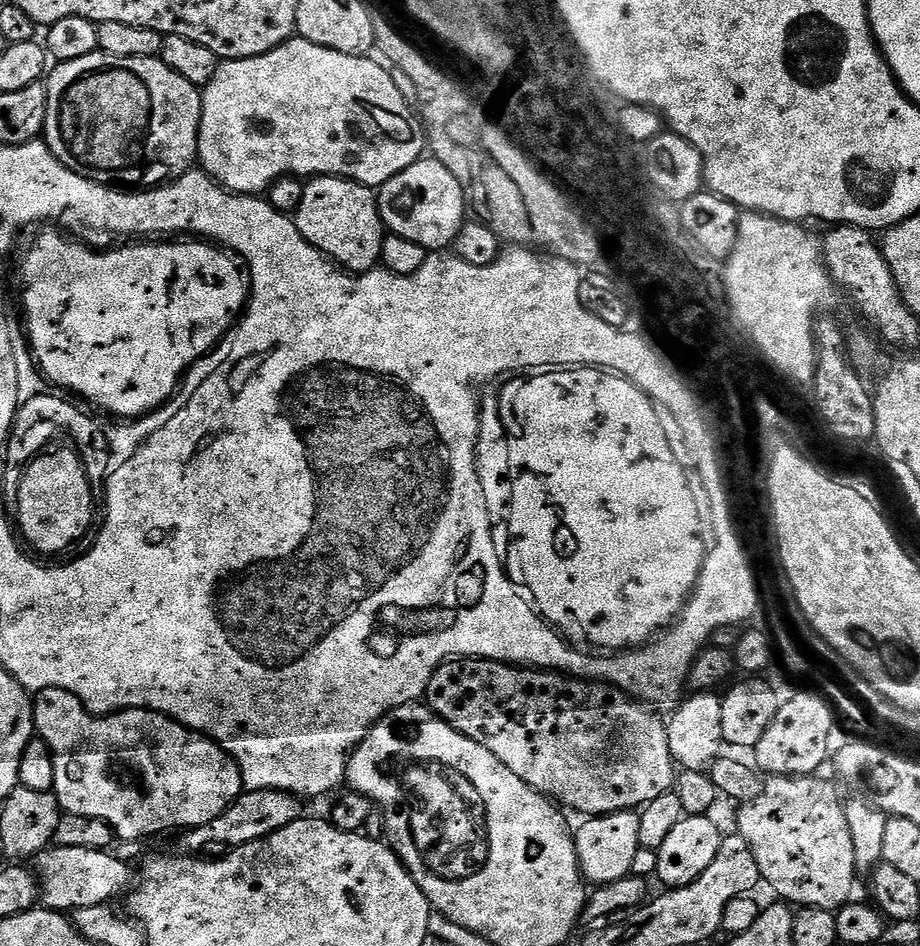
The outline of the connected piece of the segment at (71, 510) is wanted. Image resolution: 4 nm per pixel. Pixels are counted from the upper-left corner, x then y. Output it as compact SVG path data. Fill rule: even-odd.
M62 450L60 454L46 452L38 460L30 460L24 466L24 478L22 486L16 492L14 507L17 516L14 519L18 525L18 531L30 538L32 548L44 548L44 550L56 550L66 546L70 540L84 540L87 537L88 527L92 524L92 484L88 481L86 458L78 458L78 454L86 454L86 450Z

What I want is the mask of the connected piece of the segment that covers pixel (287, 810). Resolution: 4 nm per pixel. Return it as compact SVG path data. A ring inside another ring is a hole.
M282 790L243 791L225 812L218 814L214 822L206 822L206 826L185 831L180 840L181 853L199 857L207 848L219 850L237 848L255 840L266 838L266 834L274 834L274 830L282 830L282 826L290 826L290 822L301 819L305 815L305 801L299 796Z

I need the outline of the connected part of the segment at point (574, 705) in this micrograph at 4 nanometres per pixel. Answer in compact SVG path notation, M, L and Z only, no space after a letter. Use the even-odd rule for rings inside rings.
M452 658L441 664L430 678L426 704L436 715L441 716L451 728L458 730L466 738L478 742L478 746L486 746L486 750L490 750L490 754L494 754L494 758L498 758L498 762L502 762L502 766L506 766L506 770L514 770L514 774L518 774L518 778L522 778L522 782L529 784L534 791L541 792L549 800L565 809L573 808L574 811L581 812L581 817L584 818L643 809L645 804L654 802L654 798L662 798L662 794L673 791L676 783L678 768L671 756L665 721L663 719L660 721L652 713L655 711L649 705L633 700L621 688L615 688L613 684L598 684L580 680L576 676L566 676L562 672L549 672L539 668L504 664L500 660Z

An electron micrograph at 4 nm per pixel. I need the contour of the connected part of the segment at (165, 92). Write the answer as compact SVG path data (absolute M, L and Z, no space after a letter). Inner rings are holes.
M98 50L94 54L86 54L86 58L65 60L57 63L55 67L46 76L48 105L46 106L46 122L42 139L54 154L54 158L58 158L58 162L62 162L62 166L74 170L74 174L82 174L82 178L87 180L109 186L127 186L132 190L159 188L176 180L179 176L193 171L198 160L196 147L198 146L198 130L202 118L202 102L200 101L202 92L197 85L186 82L186 78L182 78L182 74L174 74L174 70L170 70L170 66L166 66L155 56L150 58L114 58L110 54Z

